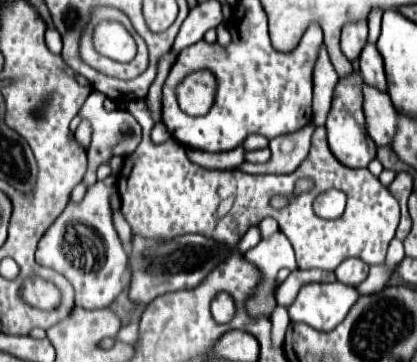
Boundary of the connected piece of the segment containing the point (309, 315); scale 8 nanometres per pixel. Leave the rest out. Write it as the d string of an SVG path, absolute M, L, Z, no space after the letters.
M308 283L288 307L292 321L302 321L319 331L331 331L360 297L358 289L334 283Z

